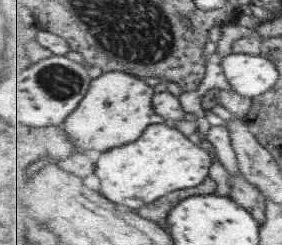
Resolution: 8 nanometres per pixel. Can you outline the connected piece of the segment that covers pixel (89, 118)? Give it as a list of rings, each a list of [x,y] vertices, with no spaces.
[[[120,71],[103,72],[92,79],[90,90],[78,108],[64,122],[72,142],[76,142],[76,152],[110,152],[110,148],[136,142],[150,125],[166,122],[164,116],[154,108],[154,88],[138,76]]]

